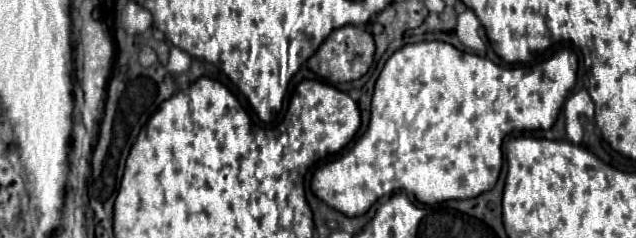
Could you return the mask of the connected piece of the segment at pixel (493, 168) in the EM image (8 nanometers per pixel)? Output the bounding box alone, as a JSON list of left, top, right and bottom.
[311,42,577,216]

